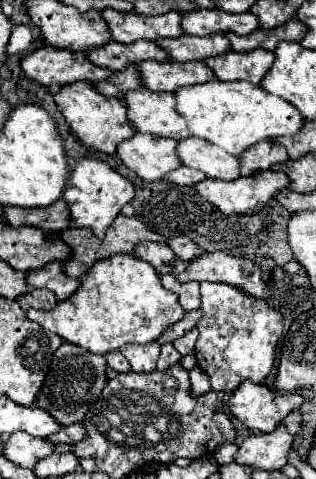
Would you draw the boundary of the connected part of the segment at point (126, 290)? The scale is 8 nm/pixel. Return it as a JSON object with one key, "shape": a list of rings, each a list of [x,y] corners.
{"shape":[[[115,255],[91,267],[71,299],[59,301],[51,311],[29,309],[27,317],[73,345],[107,355],[121,351],[123,345],[147,345],[157,341],[161,333],[181,321],[185,313],[187,311],[179,305],[179,297],[161,287],[159,275],[149,263],[135,255]]]}

